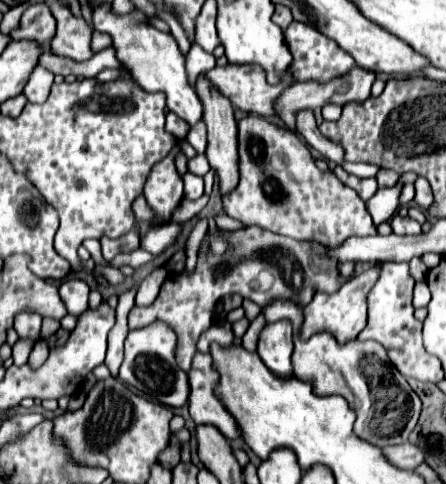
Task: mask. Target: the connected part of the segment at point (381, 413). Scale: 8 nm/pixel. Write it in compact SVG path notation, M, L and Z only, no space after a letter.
M274 300L270 306L262 308L268 322L288 318L294 326L294 354L292 368L294 376L314 384L314 392L320 396L338 394L348 400L348 406L356 412L354 432L360 440L368 440L378 448L390 444L404 444L414 430L420 414L420 398L408 386L406 378L390 364L384 348L376 342L352 340L340 346L332 334L320 332L308 340L300 340L302 308L290 300Z

